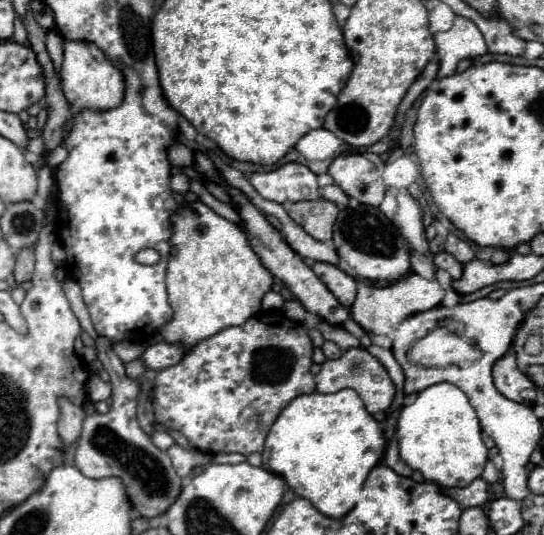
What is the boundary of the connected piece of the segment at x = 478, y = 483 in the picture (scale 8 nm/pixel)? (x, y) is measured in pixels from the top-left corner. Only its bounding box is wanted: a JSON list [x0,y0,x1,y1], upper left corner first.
[441,477,487,509]

